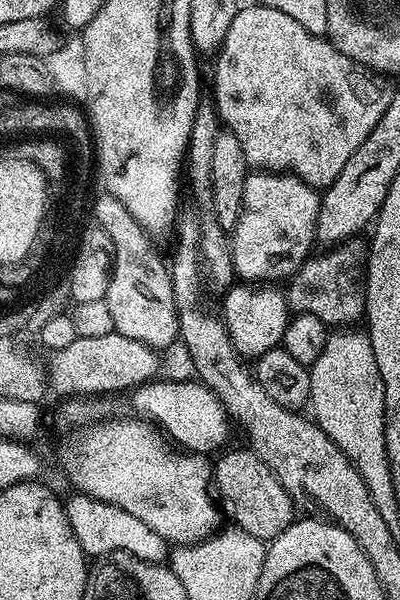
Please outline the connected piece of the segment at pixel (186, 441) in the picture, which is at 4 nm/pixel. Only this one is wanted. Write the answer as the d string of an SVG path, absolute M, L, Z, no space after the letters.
M153 380L147 383L149 414L147 417L173 443L176 441L180 445L177 447L185 451L205 456L211 455L211 450L219 451L225 445L223 442L228 438L230 415L213 390L199 380L191 380L192 382L160 381Z

